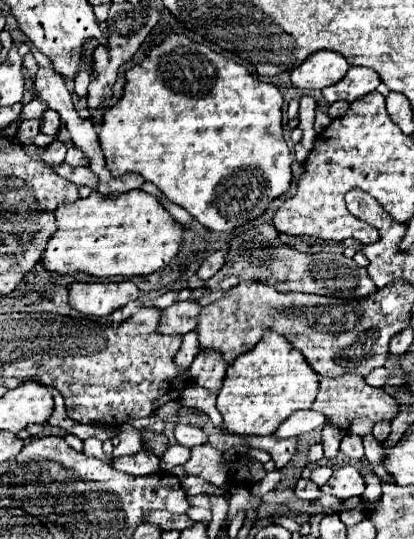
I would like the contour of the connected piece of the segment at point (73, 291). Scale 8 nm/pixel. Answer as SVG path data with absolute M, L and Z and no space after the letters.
M133 281L121 283L73 283L69 287L71 309L89 315L105 317L121 309L129 301L139 299L141 289Z

